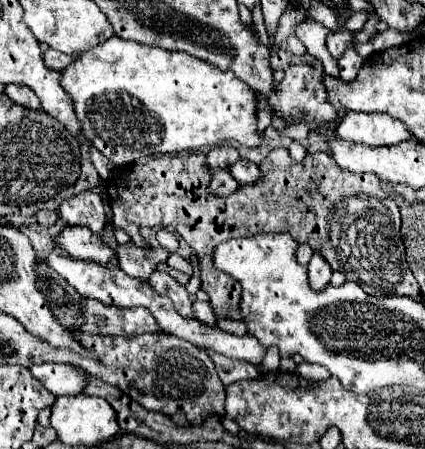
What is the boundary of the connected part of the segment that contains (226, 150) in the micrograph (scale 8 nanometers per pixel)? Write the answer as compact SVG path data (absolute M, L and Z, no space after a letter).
M217 145L207 153L207 165L211 169L215 169L215 167L225 169L225 167L233 165L237 159L239 159L239 151L231 145Z

